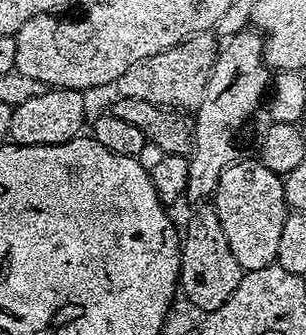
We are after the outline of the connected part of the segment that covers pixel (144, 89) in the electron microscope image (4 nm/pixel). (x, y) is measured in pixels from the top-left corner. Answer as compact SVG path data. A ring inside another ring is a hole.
M211 32L194 34L192 38L178 42L173 48L169 48L157 56L149 56L145 60L141 60L114 82L114 89L119 89L118 97L149 100L149 104L178 108L183 112L194 111L205 96L205 88L209 84L211 70L215 67L217 53L215 36Z

